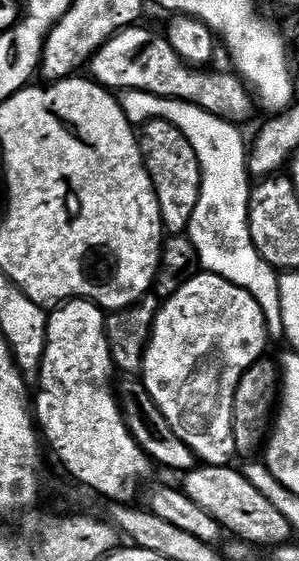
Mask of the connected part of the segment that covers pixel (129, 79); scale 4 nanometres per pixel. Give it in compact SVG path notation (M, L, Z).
M142 25L125 28L112 37L87 64L88 74L93 82L101 84L102 88L114 93L127 91L145 91L159 97L182 99L202 107L215 117L232 121L237 125L243 124L255 112L255 96L250 88L245 86L245 80L236 73L213 71L214 69L198 69L184 63L171 49L164 34L148 31Z

